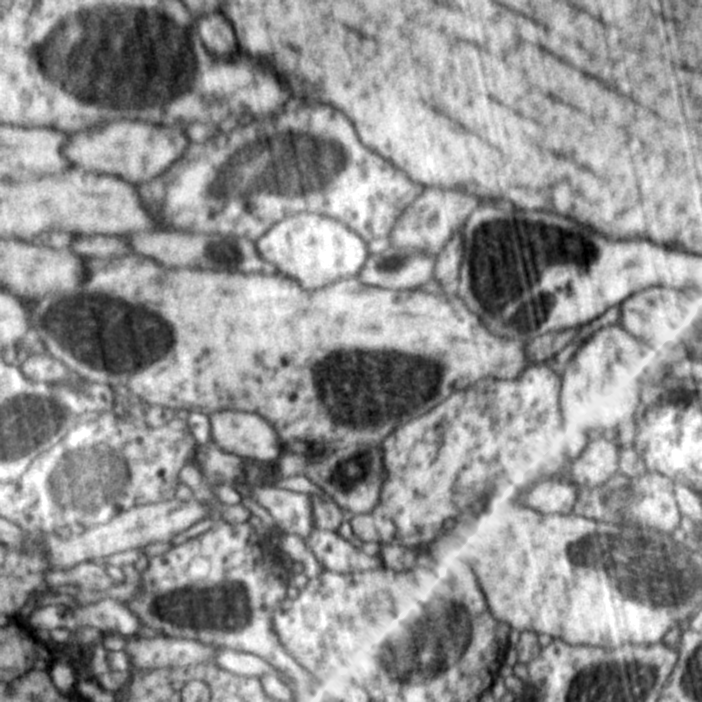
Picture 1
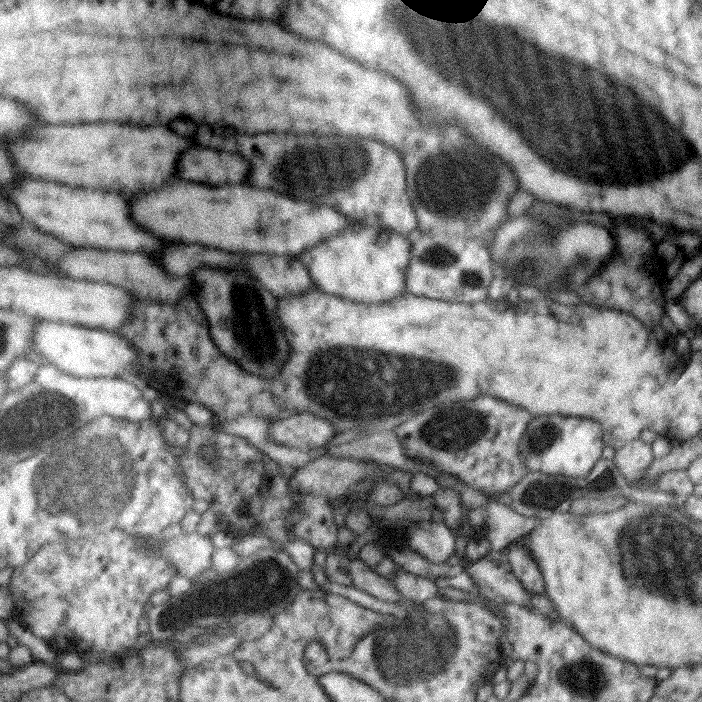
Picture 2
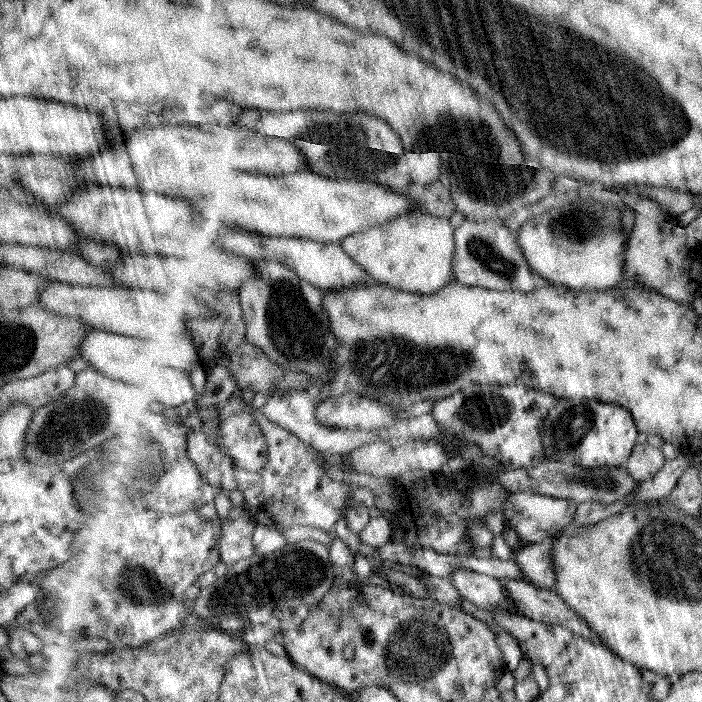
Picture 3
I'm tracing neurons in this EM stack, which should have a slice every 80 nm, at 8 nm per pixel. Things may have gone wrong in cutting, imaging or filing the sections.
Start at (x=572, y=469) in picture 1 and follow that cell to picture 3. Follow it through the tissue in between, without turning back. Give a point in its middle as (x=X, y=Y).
(x=645, y=463)

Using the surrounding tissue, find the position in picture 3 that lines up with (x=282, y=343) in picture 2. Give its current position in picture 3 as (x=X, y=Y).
(x=316, y=328)

